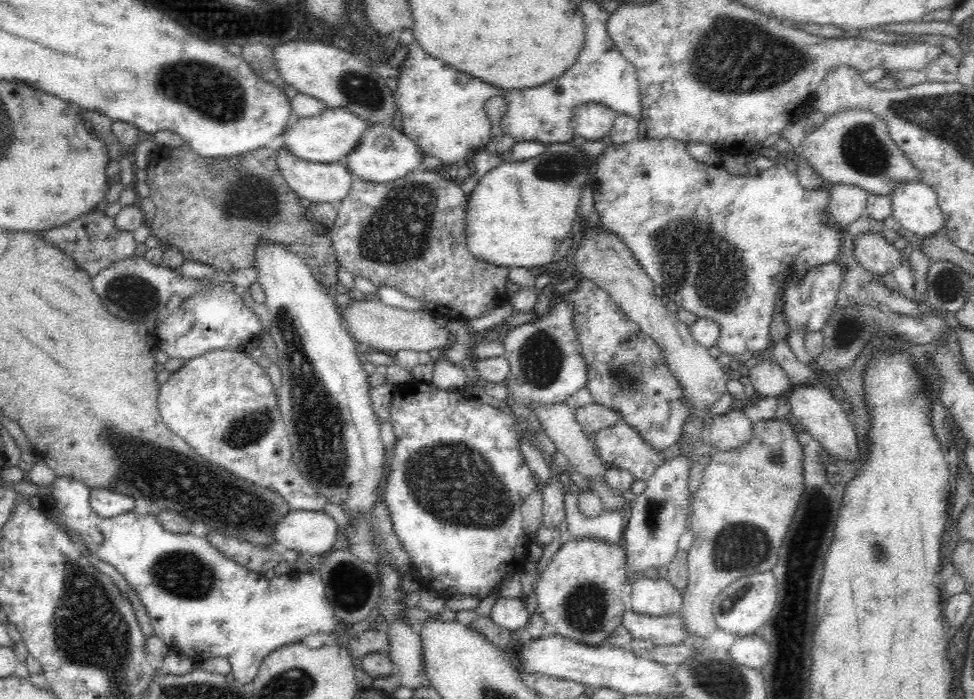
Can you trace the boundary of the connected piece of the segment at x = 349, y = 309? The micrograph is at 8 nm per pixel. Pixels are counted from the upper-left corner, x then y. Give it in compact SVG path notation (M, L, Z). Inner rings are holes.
M368 297L365 300L354 300L349 306L341 308L341 321L356 343L362 343L376 351L394 354L399 350L429 351L432 348L444 349L448 342L449 332L437 326L436 318L431 311L410 312L400 308L393 308L382 304L377 297Z

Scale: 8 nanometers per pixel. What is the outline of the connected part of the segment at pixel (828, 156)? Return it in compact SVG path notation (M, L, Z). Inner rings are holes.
M850 109L827 116L819 128L804 137L802 148L825 183L854 185L874 195L890 195L902 180L920 181L920 173L889 141L888 125L882 119L864 109Z

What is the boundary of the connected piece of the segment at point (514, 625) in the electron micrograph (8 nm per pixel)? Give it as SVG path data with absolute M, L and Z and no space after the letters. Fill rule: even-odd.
M502 595L494 601L489 616L500 628L515 632L526 624L528 610L523 597Z

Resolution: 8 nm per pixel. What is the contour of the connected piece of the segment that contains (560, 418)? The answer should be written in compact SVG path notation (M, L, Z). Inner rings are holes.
M539 403L538 405L530 405L526 407L526 409L530 409L534 412L539 421L540 428L555 444L556 450L562 452L568 459L568 462L572 464L580 474L591 480L591 486L593 486L597 495L603 500L605 510L622 510L627 514L631 503L622 498L618 491L604 485L604 479L602 479L604 475L602 474L606 474L608 466L604 464L602 459L597 455L592 437L584 433L582 427L580 427L580 424L576 421L574 409L568 407L565 403L554 405Z

